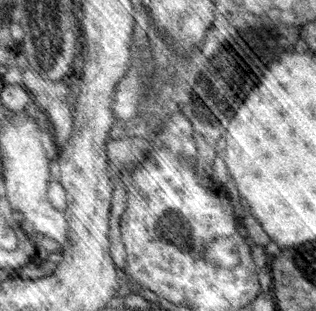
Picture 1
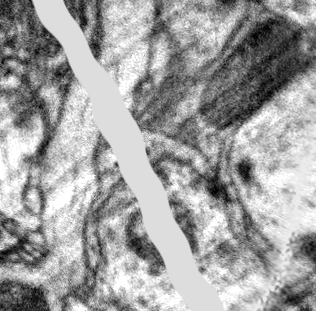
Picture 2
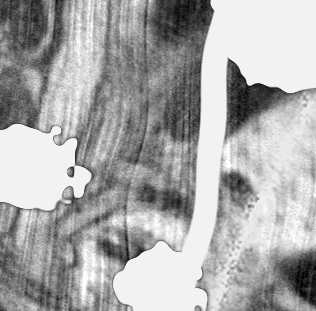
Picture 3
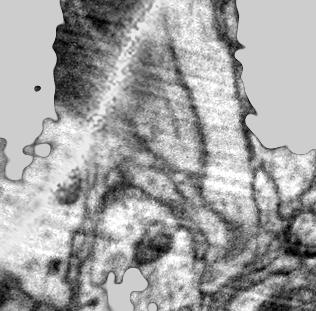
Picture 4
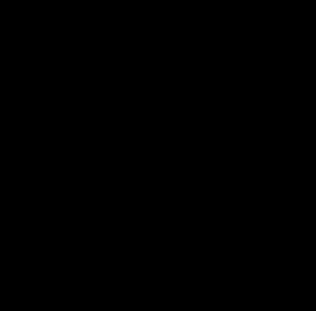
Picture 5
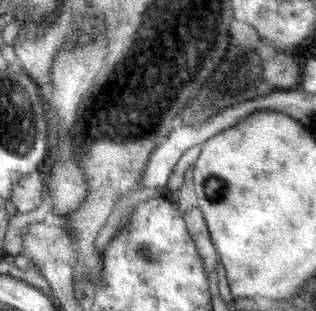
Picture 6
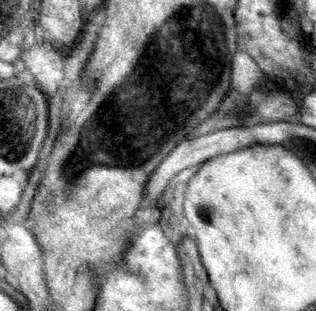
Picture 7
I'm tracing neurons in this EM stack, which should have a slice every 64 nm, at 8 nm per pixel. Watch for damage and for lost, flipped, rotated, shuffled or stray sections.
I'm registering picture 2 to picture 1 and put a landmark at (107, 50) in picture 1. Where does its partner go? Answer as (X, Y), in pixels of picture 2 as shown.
(124, 44)

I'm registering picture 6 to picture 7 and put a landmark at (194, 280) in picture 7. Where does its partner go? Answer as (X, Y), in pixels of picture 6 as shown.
(205, 262)

